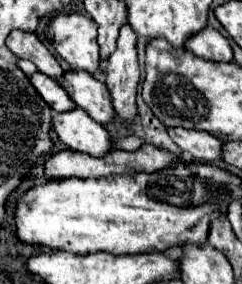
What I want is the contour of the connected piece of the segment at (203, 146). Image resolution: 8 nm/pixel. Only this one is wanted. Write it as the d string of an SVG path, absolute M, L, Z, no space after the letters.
M173 127L169 129L171 139L193 159L199 159L203 163L207 161L215 161L221 159L221 149L223 149L223 141L219 141L217 137L209 135L209 133L201 133L197 129L181 129L181 127Z

